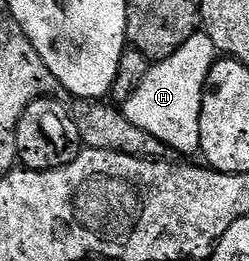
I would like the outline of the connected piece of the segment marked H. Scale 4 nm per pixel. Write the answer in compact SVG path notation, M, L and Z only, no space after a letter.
M197 33L190 37L190 41L186 41L186 45L182 45L170 57L153 62L148 68L146 77L142 81L142 85L138 85L138 89L134 89L134 93L129 99L123 103L122 110L126 117L130 117L130 121L134 121L134 125L138 125L138 129L146 129L146 133L150 133L150 137L158 137L158 141L162 141L173 152L181 151L181 156L192 157L200 150L200 110L202 109L202 93L206 85L206 77L210 73L210 69L216 64L218 52L214 41L210 41L210 37L203 33Z

